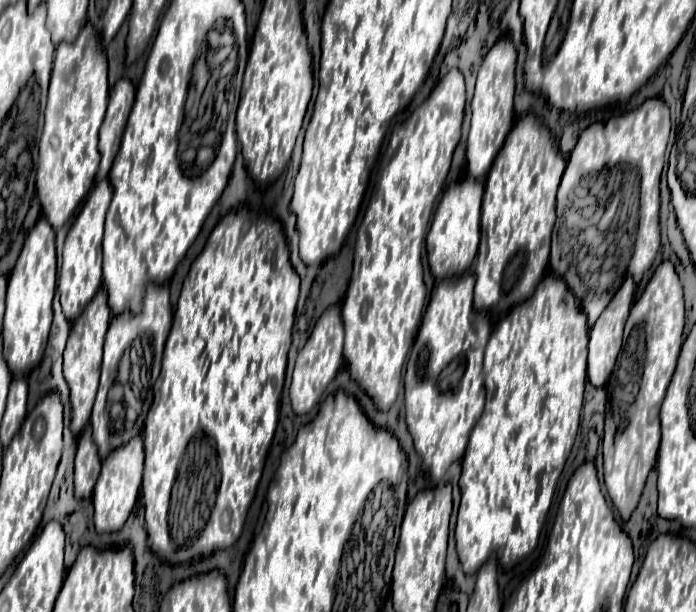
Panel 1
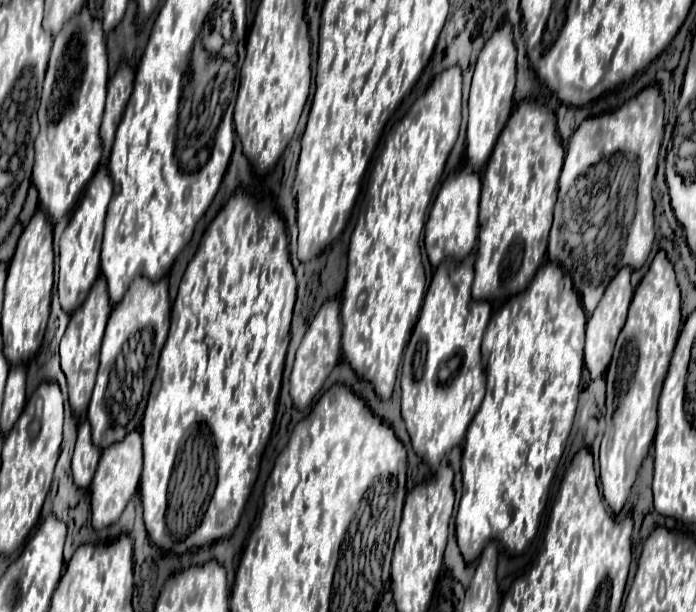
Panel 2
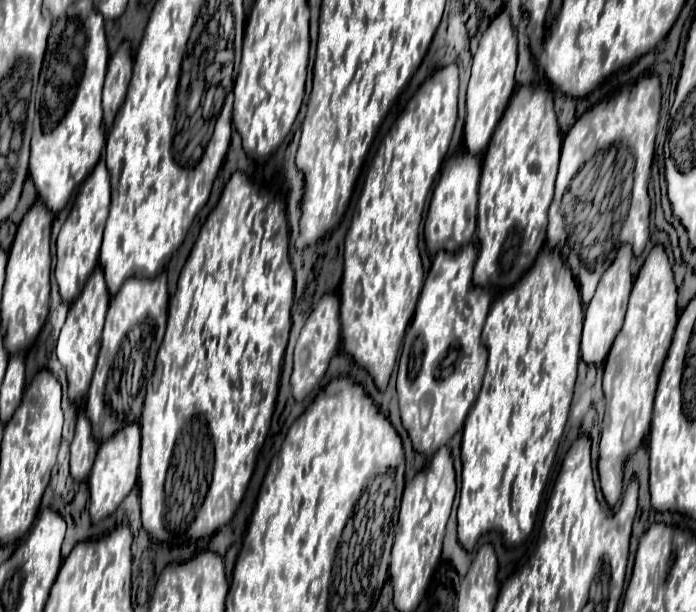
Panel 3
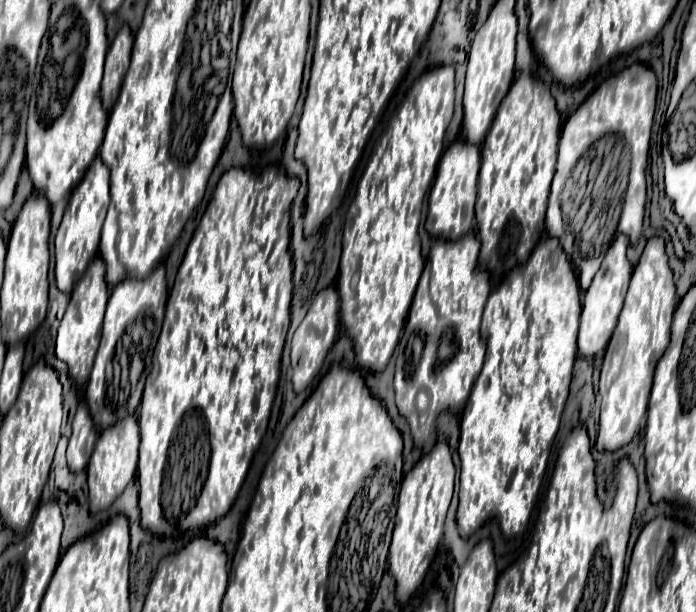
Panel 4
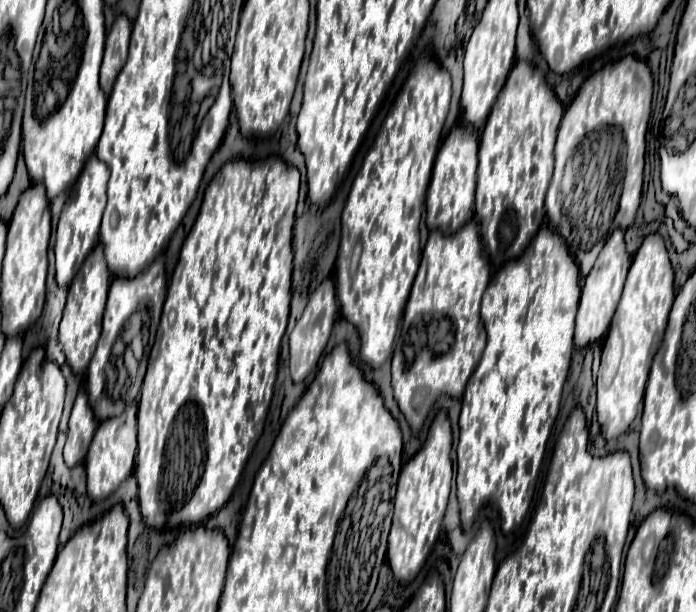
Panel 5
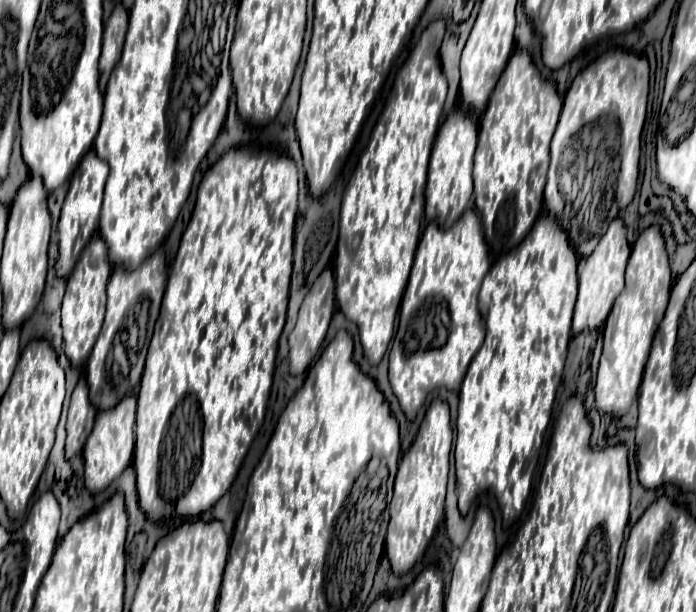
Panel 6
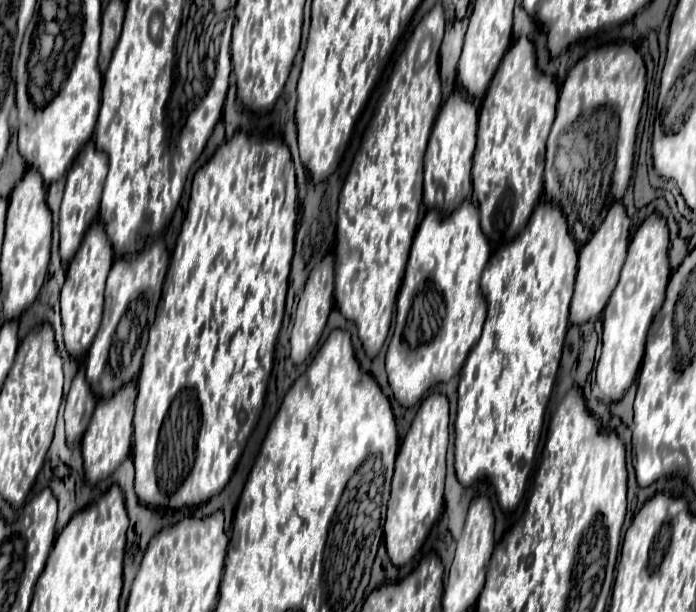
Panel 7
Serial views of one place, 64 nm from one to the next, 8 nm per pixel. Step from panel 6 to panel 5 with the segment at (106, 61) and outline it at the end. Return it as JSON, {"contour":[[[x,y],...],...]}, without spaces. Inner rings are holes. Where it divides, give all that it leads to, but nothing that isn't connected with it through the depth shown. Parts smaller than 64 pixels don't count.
{"contour":[[[118,16],[106,38],[106,50],[104,50],[102,70],[100,70],[100,86],[106,96],[110,96],[112,84],[120,74],[120,68],[124,68],[124,60],[128,58],[130,32],[132,32],[130,20],[126,16]]]}

